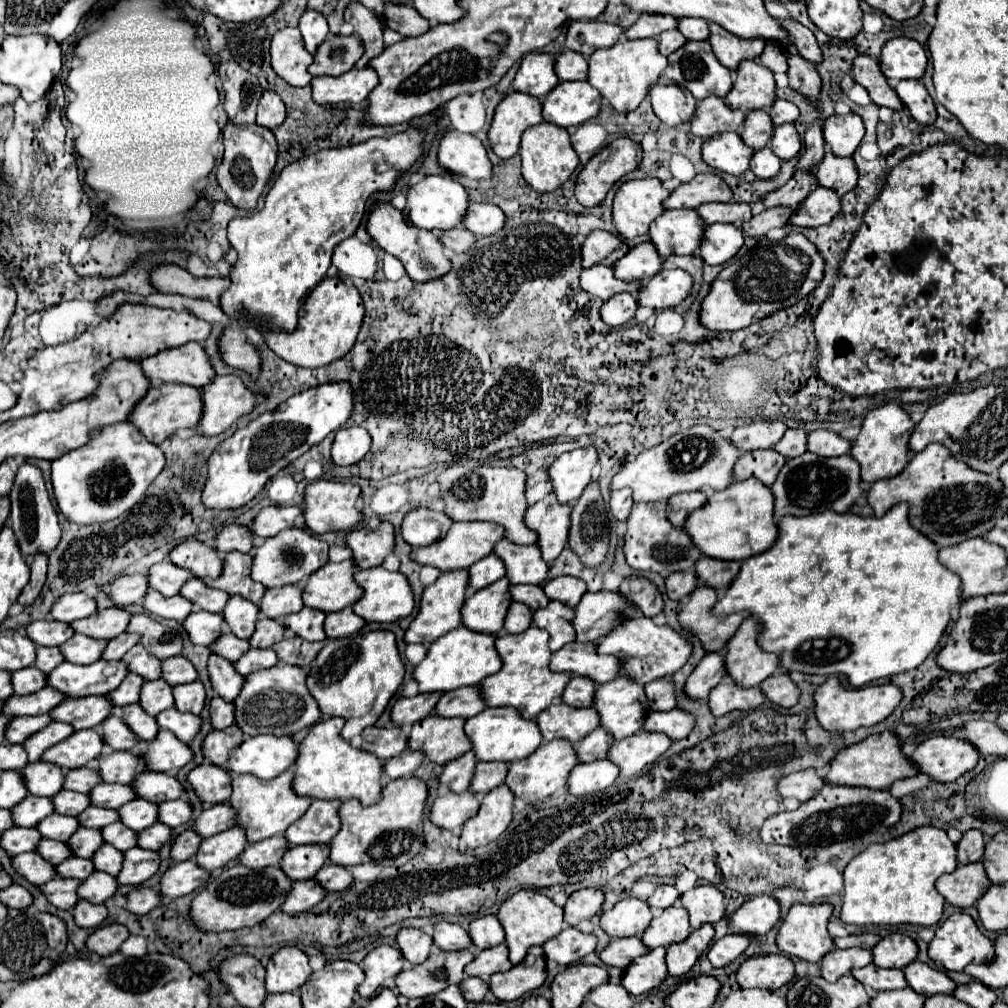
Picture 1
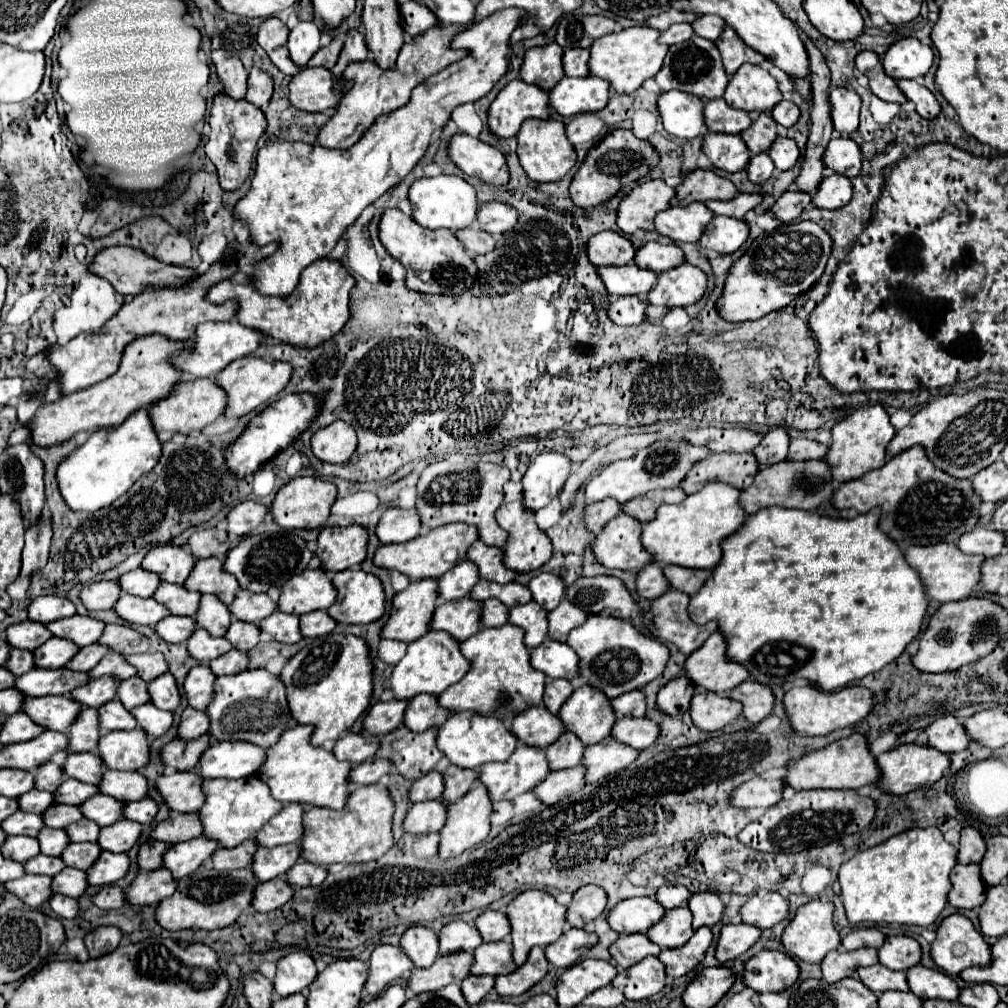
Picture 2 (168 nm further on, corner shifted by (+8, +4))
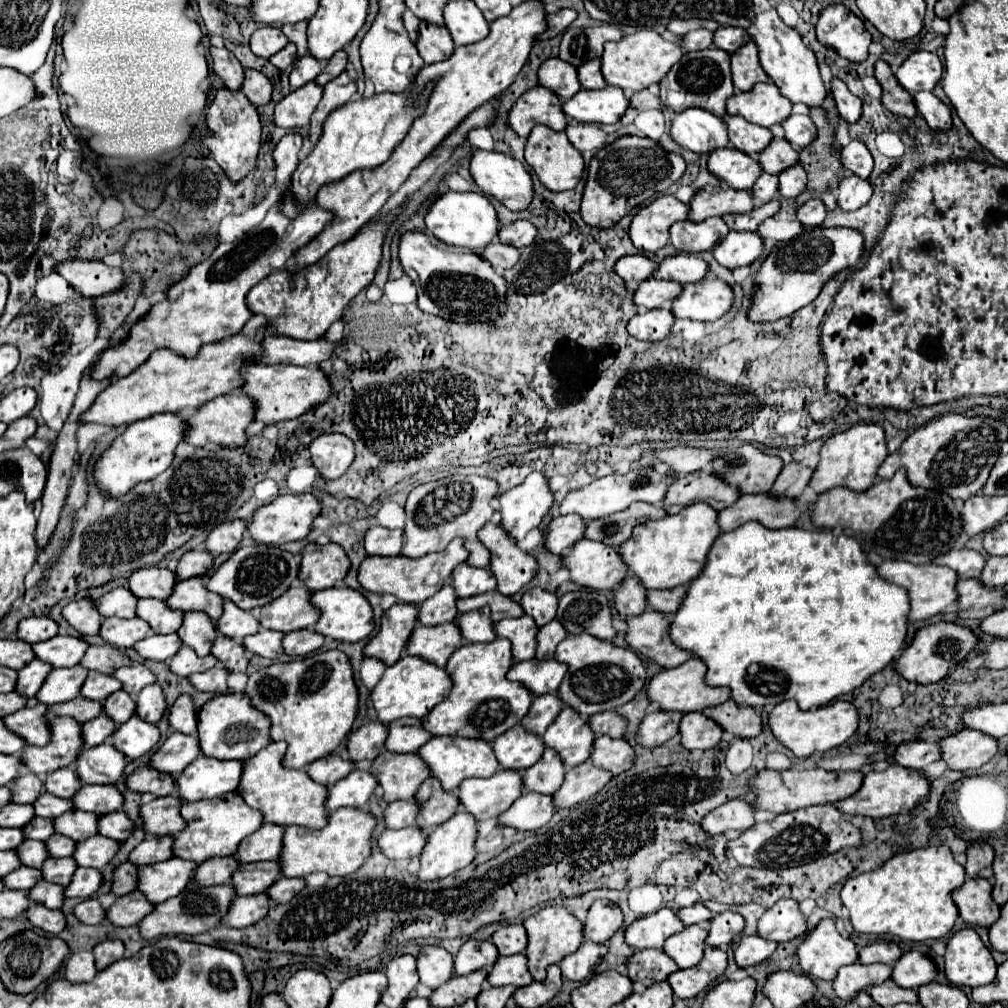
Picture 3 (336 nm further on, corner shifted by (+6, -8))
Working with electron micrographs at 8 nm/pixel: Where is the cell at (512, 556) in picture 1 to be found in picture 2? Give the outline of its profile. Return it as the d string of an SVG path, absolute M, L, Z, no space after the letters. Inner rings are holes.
M475 541L469 549L467 549L467 561L477 565L479 577L487 579L487 581L495 581L495 583L509 583L515 579L515 571L507 571L503 567L503 559L501 559L501 549L499 547L487 547L483 541Z

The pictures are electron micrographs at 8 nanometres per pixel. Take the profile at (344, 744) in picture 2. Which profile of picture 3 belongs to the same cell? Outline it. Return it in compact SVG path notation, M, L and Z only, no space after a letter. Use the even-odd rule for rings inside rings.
M327 755L327 757L313 761L307 773L313 781L325 783L327 787L331 787L333 783L349 775L349 771L353 769L355 769L355 763L351 759L341 759L339 755Z

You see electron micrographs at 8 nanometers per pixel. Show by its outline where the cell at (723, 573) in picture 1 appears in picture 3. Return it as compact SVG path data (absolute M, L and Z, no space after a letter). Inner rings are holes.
M685 585L675 587L675 589L647 591L647 601L655 611L661 611L661 613L673 617L681 607L681 599L685 599L685 591L687 591Z

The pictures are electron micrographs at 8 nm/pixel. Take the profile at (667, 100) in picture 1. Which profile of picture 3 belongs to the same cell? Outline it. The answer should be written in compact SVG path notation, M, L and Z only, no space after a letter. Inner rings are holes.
M697 107L673 115L671 137L677 145L693 153L711 153L729 143L723 119Z

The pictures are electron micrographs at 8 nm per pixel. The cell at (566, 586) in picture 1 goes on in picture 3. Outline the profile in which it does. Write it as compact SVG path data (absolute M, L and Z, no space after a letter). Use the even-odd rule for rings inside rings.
M533 587L521 599L521 607L525 609L527 615L531 615L535 619L535 623L539 627L543 627L545 623L555 619L557 603L559 603L559 597L551 591L541 589L541 587Z

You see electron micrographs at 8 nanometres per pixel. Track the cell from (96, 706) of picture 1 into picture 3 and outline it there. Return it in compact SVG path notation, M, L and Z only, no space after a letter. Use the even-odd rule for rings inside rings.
M35 703L21 711L15 711L13 715L3 717L3 721L13 733L27 739L29 745L45 747L45 743L49 743L51 739L51 731L47 723L47 705L43 703Z

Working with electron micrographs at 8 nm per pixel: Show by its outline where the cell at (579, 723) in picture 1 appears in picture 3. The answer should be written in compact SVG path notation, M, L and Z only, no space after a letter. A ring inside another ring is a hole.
M517 725L505 731L505 735L499 735L493 741L493 749L503 769L527 769L541 759L545 743L541 743L539 735L533 735L531 731L525 731L525 727Z

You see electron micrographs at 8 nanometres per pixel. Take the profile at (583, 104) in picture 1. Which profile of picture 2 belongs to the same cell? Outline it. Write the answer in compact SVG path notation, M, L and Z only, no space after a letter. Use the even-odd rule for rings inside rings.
M595 75L589 77L563 77L549 93L551 107L563 115L571 117L587 111L601 111L609 101L611 85Z

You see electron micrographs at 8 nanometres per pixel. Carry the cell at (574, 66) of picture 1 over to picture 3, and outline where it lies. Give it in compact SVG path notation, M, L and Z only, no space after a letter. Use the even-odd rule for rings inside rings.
M591 59L589 63L583 63L581 67L577 67L579 73L579 83L583 89L603 89L607 87L603 75L601 75L601 61L599 59Z

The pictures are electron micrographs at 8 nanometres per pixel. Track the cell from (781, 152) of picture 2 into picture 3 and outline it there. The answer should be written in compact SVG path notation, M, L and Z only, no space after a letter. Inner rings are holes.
M797 163L797 167L791 167L789 171L781 171L779 175L779 193L783 197L797 197L805 189L807 177L805 169Z

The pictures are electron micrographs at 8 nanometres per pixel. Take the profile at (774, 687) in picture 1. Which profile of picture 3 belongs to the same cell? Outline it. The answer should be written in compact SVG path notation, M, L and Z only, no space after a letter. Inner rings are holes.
M729 699L717 707L709 707L703 713L707 717L715 719L733 737L751 739L751 737L757 737L763 729L761 715L753 707L737 707L737 703L733 703L733 699Z

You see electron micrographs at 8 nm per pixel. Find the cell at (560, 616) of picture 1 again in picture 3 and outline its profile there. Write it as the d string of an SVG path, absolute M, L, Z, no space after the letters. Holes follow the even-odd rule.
M523 615L517 619L503 619L495 623L497 637L505 637L513 643L515 661L529 661L535 657L537 631L539 627L533 625L533 619L529 619L529 615Z

